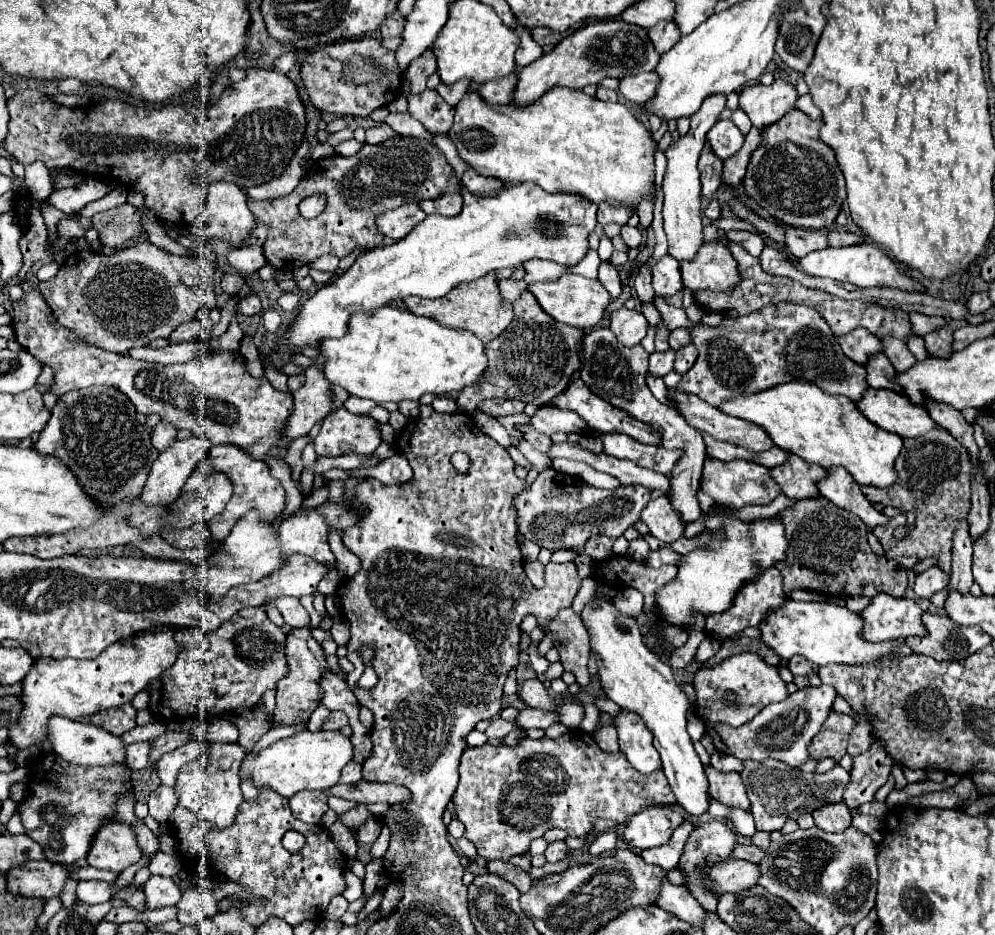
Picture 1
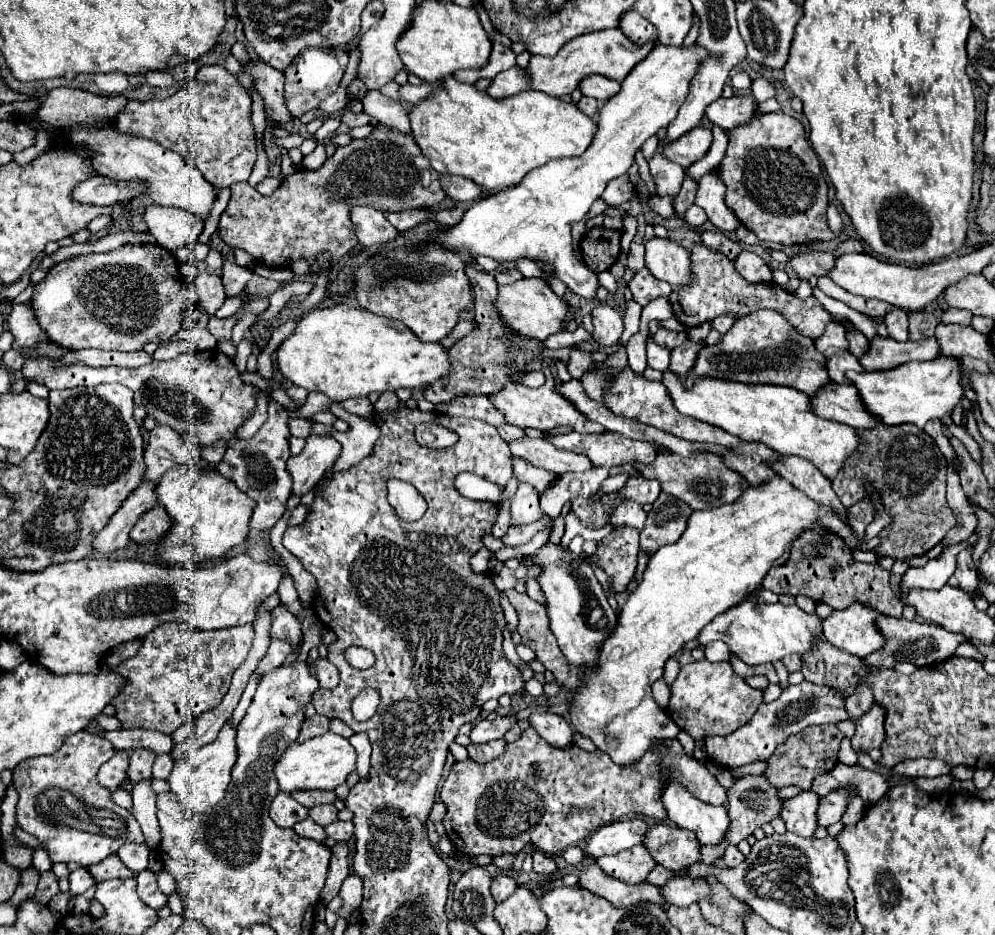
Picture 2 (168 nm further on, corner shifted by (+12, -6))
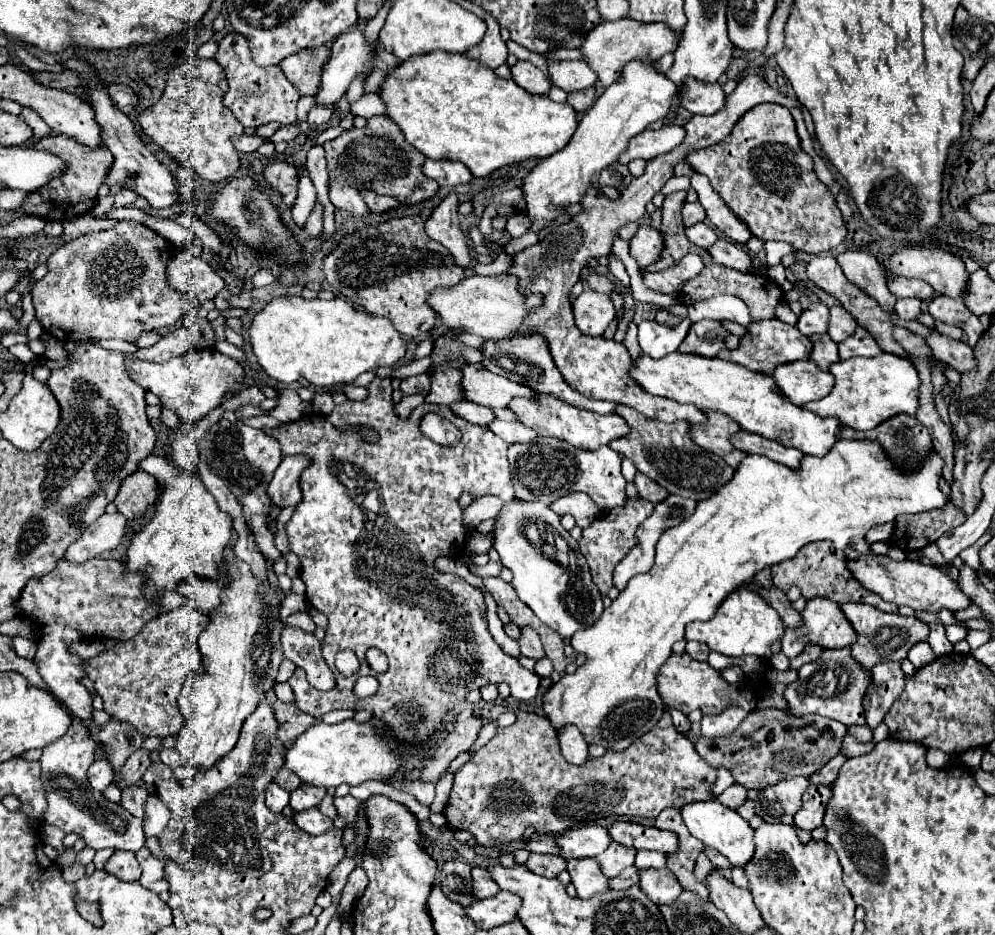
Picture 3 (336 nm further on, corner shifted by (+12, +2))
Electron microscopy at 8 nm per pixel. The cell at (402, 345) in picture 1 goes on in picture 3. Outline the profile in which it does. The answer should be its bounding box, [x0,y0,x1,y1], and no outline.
[251,297,407,389]

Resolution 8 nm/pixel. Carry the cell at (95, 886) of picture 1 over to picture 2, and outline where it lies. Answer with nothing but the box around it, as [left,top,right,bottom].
[69,867,95,895]

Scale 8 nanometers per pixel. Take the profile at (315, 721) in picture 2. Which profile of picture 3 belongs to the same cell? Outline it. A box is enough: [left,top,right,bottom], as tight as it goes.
[275,703,315,745]

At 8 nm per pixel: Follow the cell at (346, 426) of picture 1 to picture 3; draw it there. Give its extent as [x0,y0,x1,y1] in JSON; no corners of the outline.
[269,455,311,507]

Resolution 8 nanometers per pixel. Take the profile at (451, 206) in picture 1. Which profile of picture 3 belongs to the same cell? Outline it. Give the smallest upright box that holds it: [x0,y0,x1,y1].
[363,191,399,215]

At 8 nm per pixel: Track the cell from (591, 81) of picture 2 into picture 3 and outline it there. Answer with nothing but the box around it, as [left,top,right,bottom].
[549,61,597,93]

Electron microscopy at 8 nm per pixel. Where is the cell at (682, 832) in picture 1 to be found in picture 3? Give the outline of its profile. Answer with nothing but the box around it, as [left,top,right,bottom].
[597,841,637,877]

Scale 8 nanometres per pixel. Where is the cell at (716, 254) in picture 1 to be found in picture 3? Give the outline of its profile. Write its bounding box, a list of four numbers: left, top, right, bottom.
[629,225,665,269]

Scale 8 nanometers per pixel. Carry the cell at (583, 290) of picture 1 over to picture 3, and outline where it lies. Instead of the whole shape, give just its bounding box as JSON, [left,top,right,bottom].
[429,273,543,341]

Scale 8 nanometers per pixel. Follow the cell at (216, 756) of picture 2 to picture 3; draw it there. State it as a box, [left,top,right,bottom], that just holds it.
[175,545,283,771]

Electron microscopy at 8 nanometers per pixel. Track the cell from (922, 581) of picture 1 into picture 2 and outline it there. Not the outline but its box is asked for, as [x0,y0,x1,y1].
[901,531,979,591]

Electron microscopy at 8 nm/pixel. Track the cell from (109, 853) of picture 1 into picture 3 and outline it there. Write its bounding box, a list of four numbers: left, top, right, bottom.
[105,851,141,881]

